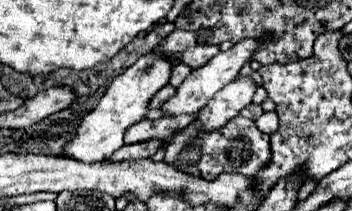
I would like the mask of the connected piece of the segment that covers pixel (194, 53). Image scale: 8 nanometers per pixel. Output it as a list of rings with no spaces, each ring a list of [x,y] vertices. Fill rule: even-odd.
[[[200,44],[200,46],[192,46],[190,50],[184,52],[182,56],[182,62],[192,62],[194,64],[204,64],[206,60],[210,60],[212,56],[216,56],[220,52],[220,46],[212,46],[212,44]]]

